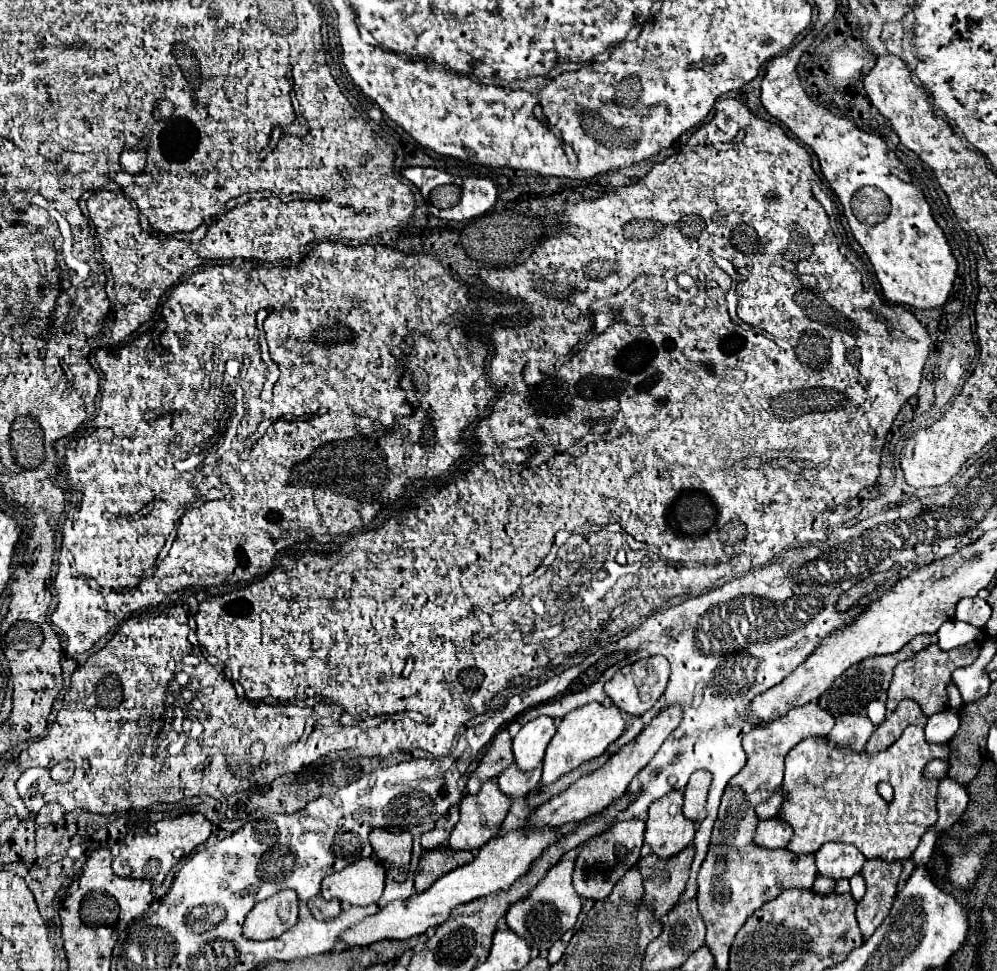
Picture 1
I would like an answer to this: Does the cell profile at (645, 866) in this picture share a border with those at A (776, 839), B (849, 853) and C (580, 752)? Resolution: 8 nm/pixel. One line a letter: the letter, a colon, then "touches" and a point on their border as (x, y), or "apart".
A: apart
B: apart
C: apart

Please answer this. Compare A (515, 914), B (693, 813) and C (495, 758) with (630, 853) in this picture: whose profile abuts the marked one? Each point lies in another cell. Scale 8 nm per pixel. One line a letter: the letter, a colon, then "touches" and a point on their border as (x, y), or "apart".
A: touches (572, 883)
B: apart
C: apart

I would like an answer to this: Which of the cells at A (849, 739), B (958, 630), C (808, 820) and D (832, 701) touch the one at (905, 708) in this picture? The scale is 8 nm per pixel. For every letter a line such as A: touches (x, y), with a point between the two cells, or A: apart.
A: touches (868, 738)
B: apart
C: touches (893, 741)
D: apart

